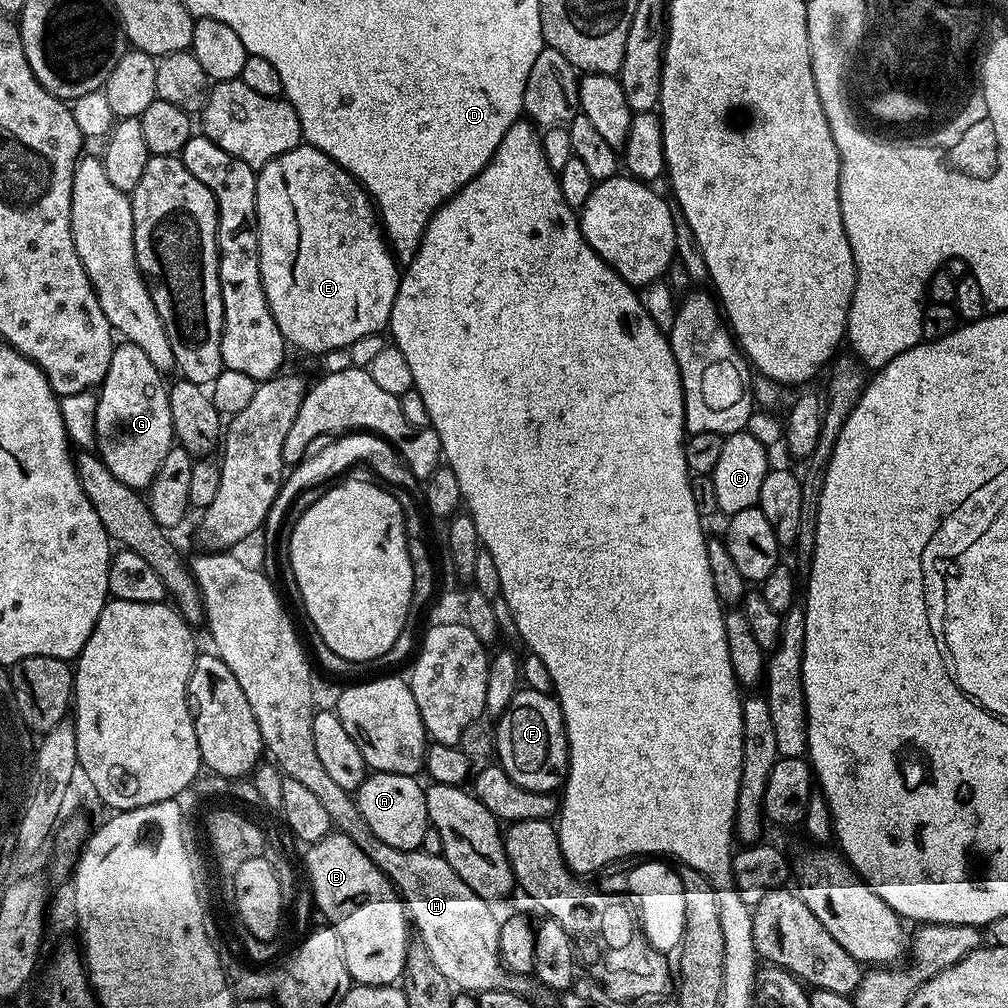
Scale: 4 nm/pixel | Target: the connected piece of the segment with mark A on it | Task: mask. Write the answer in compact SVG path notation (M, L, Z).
M373 771L365 776L362 786L354 793L357 807L360 808L366 826L385 844L398 850L414 851L424 842L424 836L430 830L425 785L419 784L416 776L403 776L393 772Z

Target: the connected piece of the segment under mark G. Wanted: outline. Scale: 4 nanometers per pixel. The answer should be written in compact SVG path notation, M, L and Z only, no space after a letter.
M120 342L113 347L106 378L98 386L95 451L118 482L137 490L147 489L162 458L174 447L169 385L164 380L139 346Z

